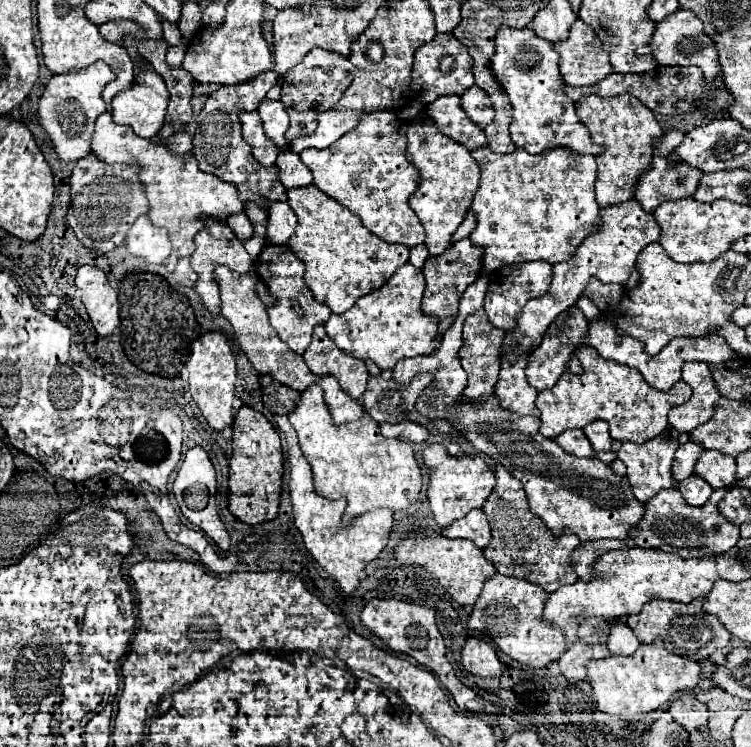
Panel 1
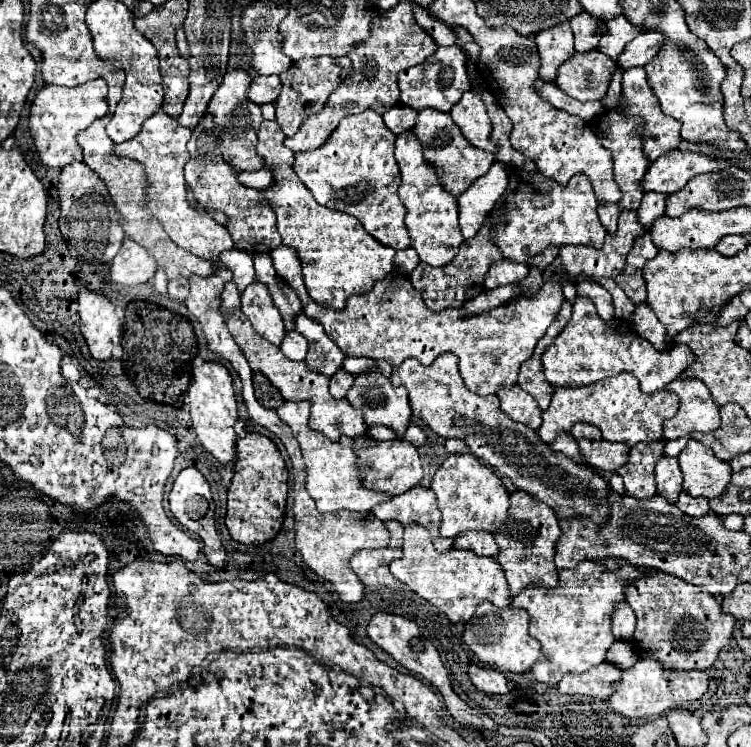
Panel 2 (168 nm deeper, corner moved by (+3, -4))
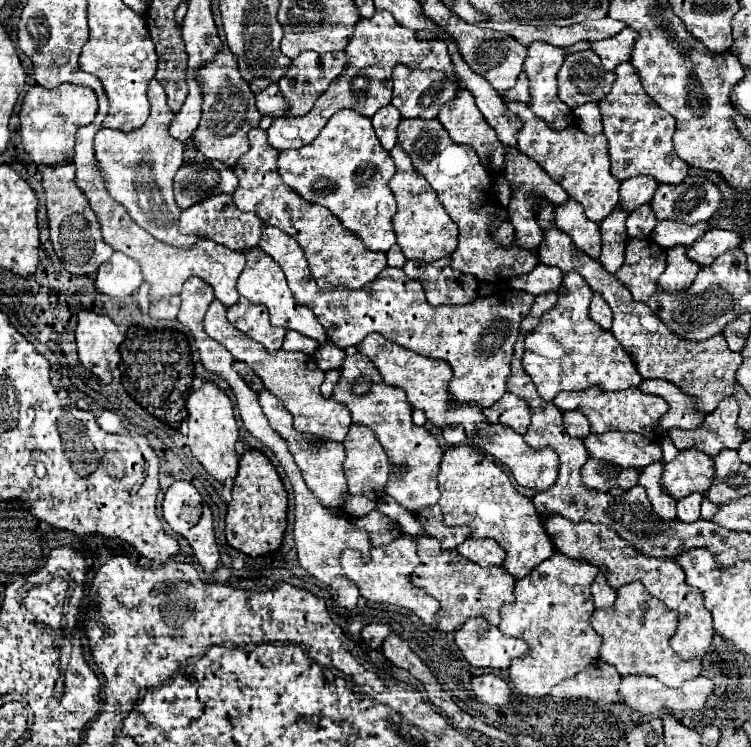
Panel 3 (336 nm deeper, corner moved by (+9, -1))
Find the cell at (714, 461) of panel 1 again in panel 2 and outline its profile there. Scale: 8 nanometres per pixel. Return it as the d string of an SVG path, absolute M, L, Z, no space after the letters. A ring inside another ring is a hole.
M689 439L687 447L681 451L679 467L685 479L683 491L693 497L719 497L731 481L729 463L713 457L713 453L695 439Z

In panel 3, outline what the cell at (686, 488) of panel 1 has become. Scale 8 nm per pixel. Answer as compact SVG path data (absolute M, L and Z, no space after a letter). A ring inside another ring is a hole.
M691 494L691 496L685 496L677 502L677 518L681 522L695 522L701 518L701 500L703 496L701 494Z

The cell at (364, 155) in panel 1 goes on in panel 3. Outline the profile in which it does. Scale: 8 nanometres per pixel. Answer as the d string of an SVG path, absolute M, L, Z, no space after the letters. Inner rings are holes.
M353 110L333 114L311 144L279 154L277 172L281 180L307 202L331 210L349 232L361 238L367 250L387 252L395 244L395 232L391 226L395 196L389 190L395 164L389 152L379 144L369 118Z

